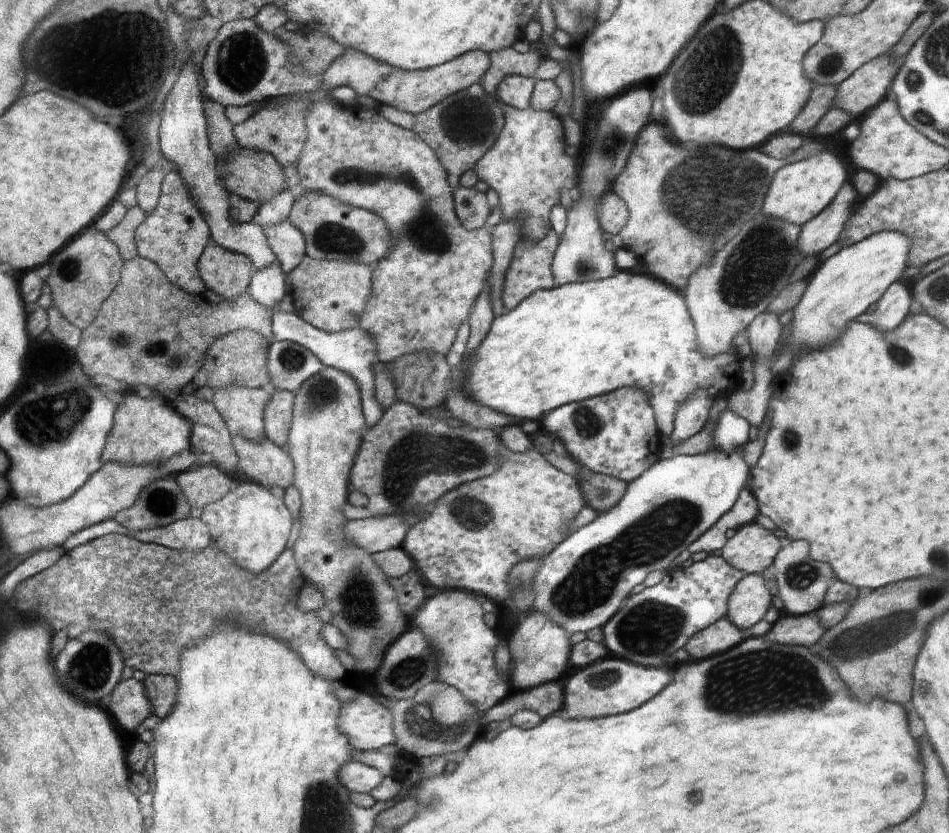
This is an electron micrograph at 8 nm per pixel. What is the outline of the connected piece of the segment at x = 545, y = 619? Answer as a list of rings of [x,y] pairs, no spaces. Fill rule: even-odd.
[[[536,609],[527,616],[509,636],[512,660],[510,689],[524,690],[542,683],[558,681],[568,674],[572,657],[570,634],[562,625],[555,623],[545,612]]]

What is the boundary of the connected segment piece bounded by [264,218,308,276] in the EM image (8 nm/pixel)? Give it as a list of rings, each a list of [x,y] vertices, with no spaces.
[[[286,218],[281,223],[265,226],[264,233],[268,237],[269,247],[277,256],[276,261],[289,276],[294,268],[300,266],[308,250],[303,232]]]

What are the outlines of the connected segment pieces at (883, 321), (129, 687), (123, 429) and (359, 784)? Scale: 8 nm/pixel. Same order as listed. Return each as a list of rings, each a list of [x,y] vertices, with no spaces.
[[[897,280],[888,286],[876,306],[873,312],[856,316],[856,321],[870,324],[882,332],[896,330],[910,312],[910,292],[901,281]]]
[[[134,678],[123,680],[106,706],[128,734],[134,732],[152,714],[144,681]]]
[[[159,392],[152,398],[126,396],[116,413],[116,424],[102,457],[104,464],[119,462],[136,466],[162,464],[192,448],[193,421],[184,416],[171,399]]]
[[[352,760],[341,768],[341,780],[353,793],[369,793],[385,777],[377,768],[358,760]]]

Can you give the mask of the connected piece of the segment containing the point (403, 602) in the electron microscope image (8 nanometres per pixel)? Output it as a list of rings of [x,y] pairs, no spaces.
[[[418,570],[408,571],[400,578],[390,578],[390,584],[394,584],[394,592],[398,592],[398,604],[402,608],[402,614],[411,619],[423,606],[426,600],[426,588],[420,582]]]

